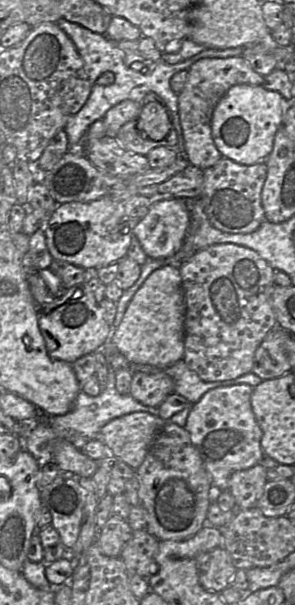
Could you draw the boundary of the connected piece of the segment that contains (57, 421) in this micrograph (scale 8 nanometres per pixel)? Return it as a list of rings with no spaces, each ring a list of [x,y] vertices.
[[[108,370],[107,384],[98,396],[89,396],[80,391],[73,403],[72,409],[64,414],[57,416],[48,416],[43,414],[42,418],[32,421],[32,431],[24,442],[24,448],[36,460],[38,466],[42,469],[53,459],[54,444],[57,440],[67,440],[79,448],[81,443],[90,439],[99,439],[101,441],[100,431],[112,419],[127,415],[133,412],[148,412],[158,416],[158,407],[145,406],[138,402],[129,394],[120,394],[115,386],[115,371]]]

